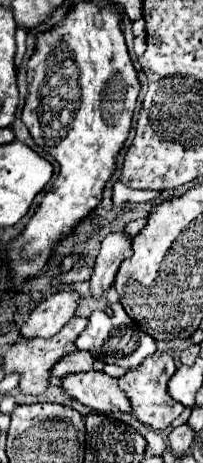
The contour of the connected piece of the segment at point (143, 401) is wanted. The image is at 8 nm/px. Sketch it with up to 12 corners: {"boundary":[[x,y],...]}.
{"boundary":[[146,357],[118,385],[132,415],[158,431],[184,411],[168,393],[174,359]]}

